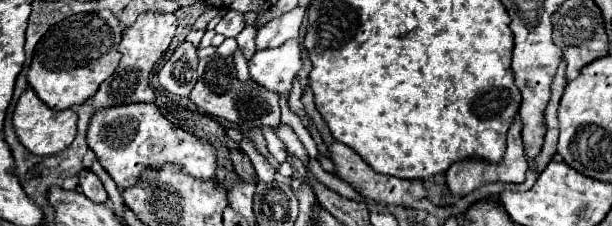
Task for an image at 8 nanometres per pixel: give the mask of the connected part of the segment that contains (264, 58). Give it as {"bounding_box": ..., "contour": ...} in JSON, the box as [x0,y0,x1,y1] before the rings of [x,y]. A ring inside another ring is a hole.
{"bounding_box":[248,39,302,97],"contour":[[[298,39],[286,41],[276,49],[260,49],[248,61],[250,77],[256,83],[286,97],[290,95],[292,79],[296,77],[300,67],[302,67],[302,61],[300,61]]]}

